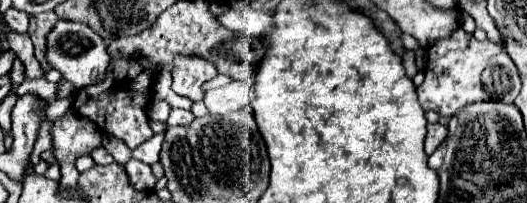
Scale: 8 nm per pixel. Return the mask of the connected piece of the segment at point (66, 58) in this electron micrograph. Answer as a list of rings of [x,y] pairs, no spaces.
[[[57,19],[51,33],[47,35],[45,59],[51,65],[51,69],[57,69],[63,75],[63,79],[75,85],[77,89],[101,83],[111,61],[105,41],[87,23],[67,19]]]

